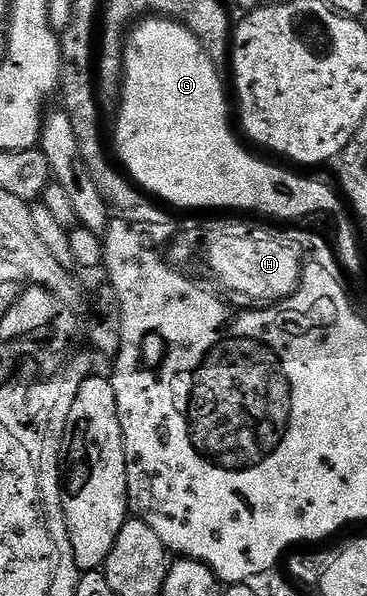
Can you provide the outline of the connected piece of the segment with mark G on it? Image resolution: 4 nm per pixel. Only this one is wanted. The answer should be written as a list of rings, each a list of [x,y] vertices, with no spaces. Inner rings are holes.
[[[147,16],[139,20],[137,24],[129,30],[124,41],[122,50],[122,96],[116,105],[118,118],[114,121],[114,145],[118,148],[117,160],[122,160],[121,168],[147,194],[155,193],[162,201],[167,201],[170,205],[179,205],[182,209],[251,209],[254,213],[267,213],[270,217],[283,217],[283,222],[290,223],[293,217],[310,217],[313,213],[338,213],[342,209],[343,202],[339,194],[329,189],[326,185],[321,185],[318,181],[313,181],[310,177],[297,177],[294,173],[289,173],[286,169],[277,169],[274,165],[269,165],[266,161],[261,161],[258,157],[246,153],[246,149],[234,138],[234,133],[230,130],[230,109],[226,106],[226,89],[224,79],[216,71],[212,59],[204,51],[201,37],[197,37],[192,30],[181,25],[179,21],[171,21],[165,17]]]

